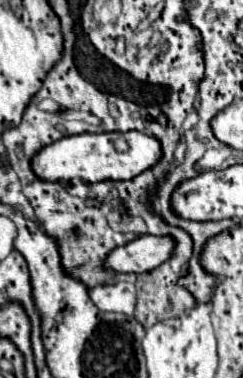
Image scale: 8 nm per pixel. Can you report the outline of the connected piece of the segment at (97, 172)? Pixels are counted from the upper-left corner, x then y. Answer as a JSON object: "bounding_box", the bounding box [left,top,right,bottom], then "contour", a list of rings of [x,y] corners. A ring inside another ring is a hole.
{"bounding_box":[34,130,160,182],"contour":[[[130,130],[130,132],[102,132],[102,134],[76,134],[60,138],[46,148],[42,148],[34,160],[34,174],[48,182],[68,182],[72,178],[80,178],[84,182],[102,182],[102,180],[132,180],[140,172],[152,168],[160,160],[160,142],[150,134]],[[118,138],[126,138],[128,150],[118,152],[114,142]]]}

